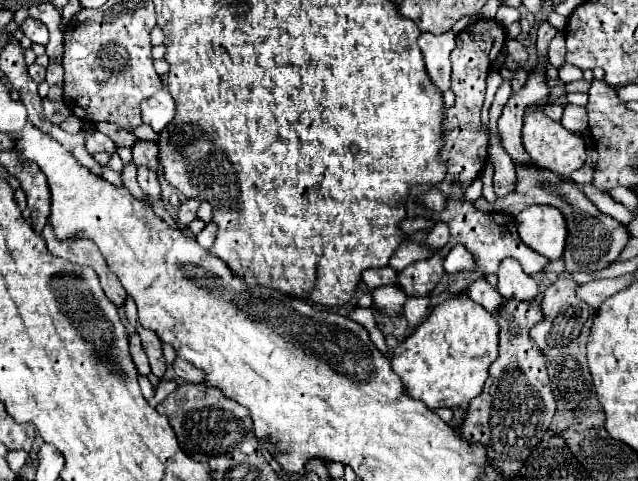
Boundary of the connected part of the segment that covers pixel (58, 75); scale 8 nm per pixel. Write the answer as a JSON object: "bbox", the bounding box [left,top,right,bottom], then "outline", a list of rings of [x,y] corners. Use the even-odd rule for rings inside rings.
{"bbox":[46,62,64,86],"outline":[[[50,62],[48,64],[48,74],[46,74],[46,82],[50,86],[54,84],[62,84],[62,76],[64,76],[64,68],[60,62]]]}

